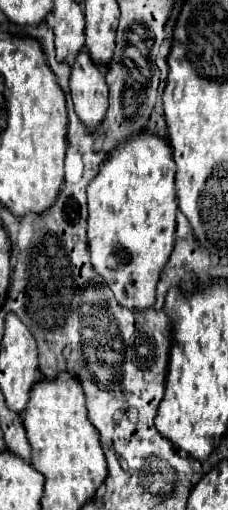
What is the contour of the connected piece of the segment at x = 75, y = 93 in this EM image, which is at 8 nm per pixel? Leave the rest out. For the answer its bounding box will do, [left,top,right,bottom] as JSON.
[70,50,108,128]

